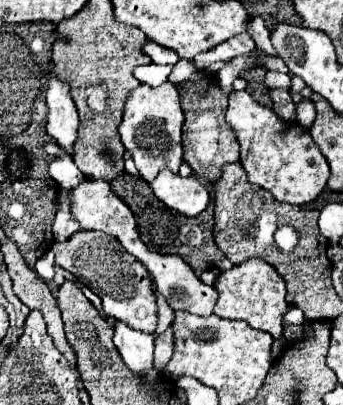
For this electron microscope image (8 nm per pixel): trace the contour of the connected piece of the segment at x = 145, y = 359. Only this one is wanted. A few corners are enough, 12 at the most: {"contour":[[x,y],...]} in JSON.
{"contour":[[115,322],[113,344],[129,370],[153,382],[153,334]]}

